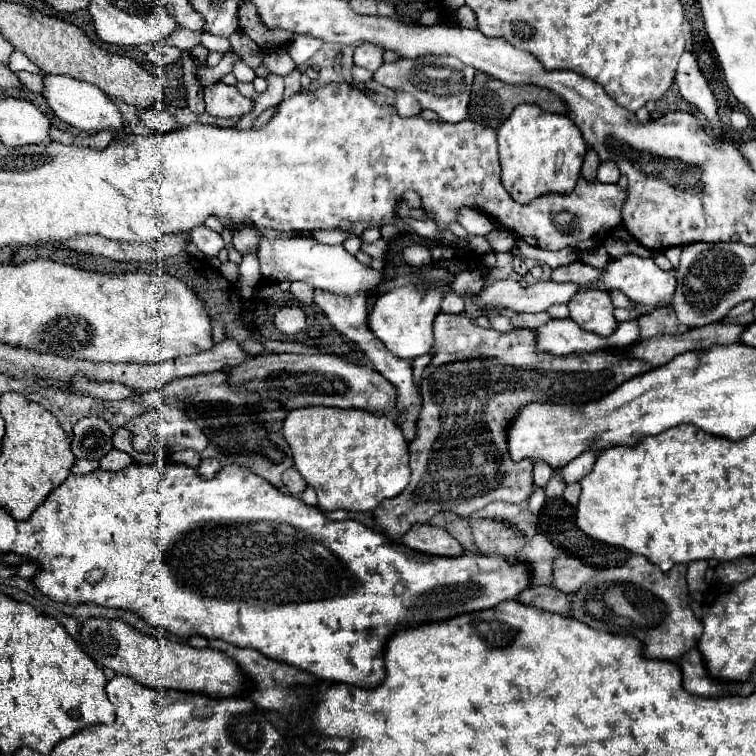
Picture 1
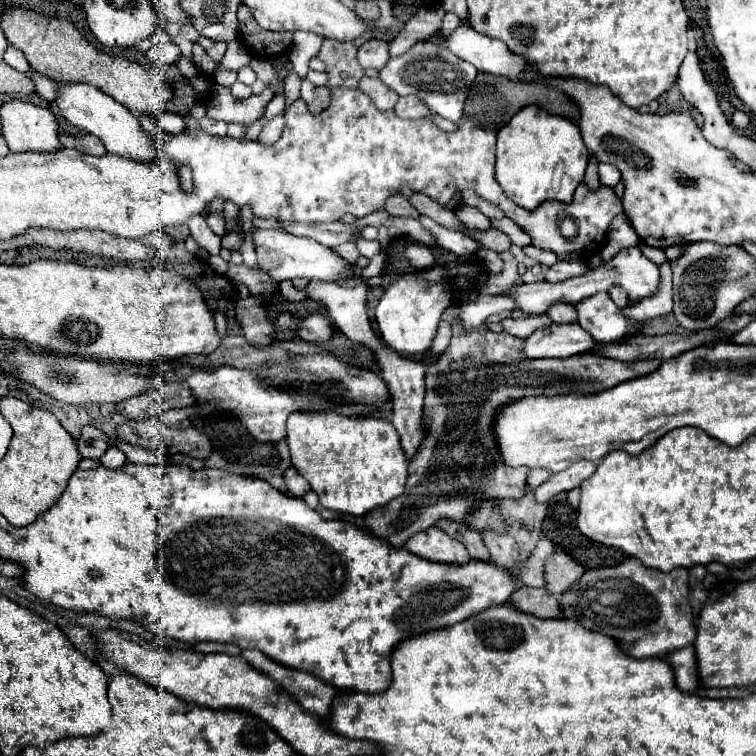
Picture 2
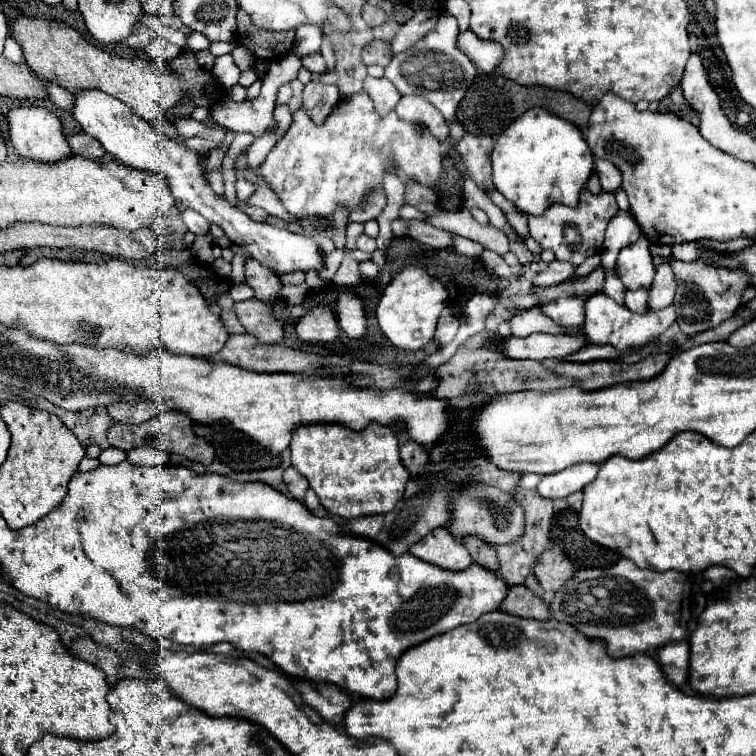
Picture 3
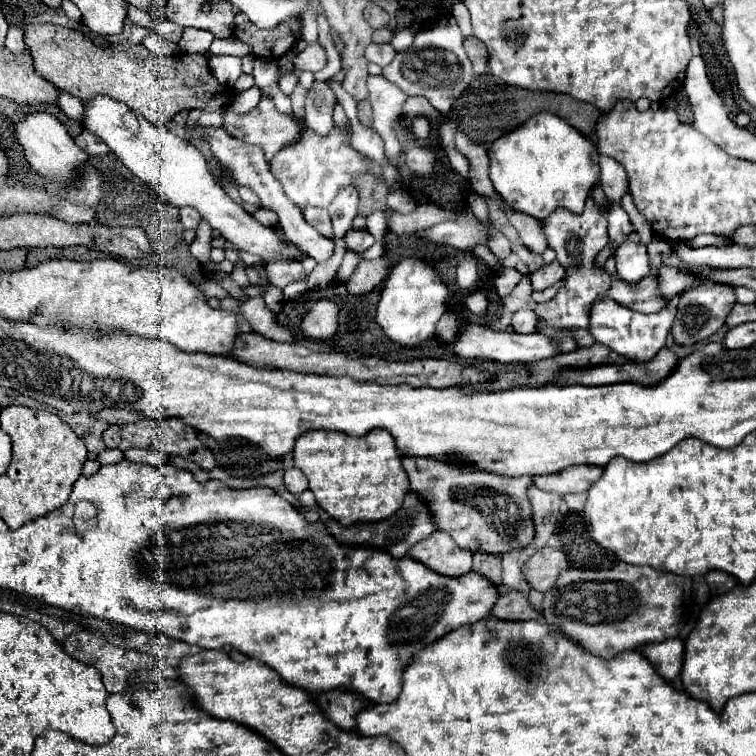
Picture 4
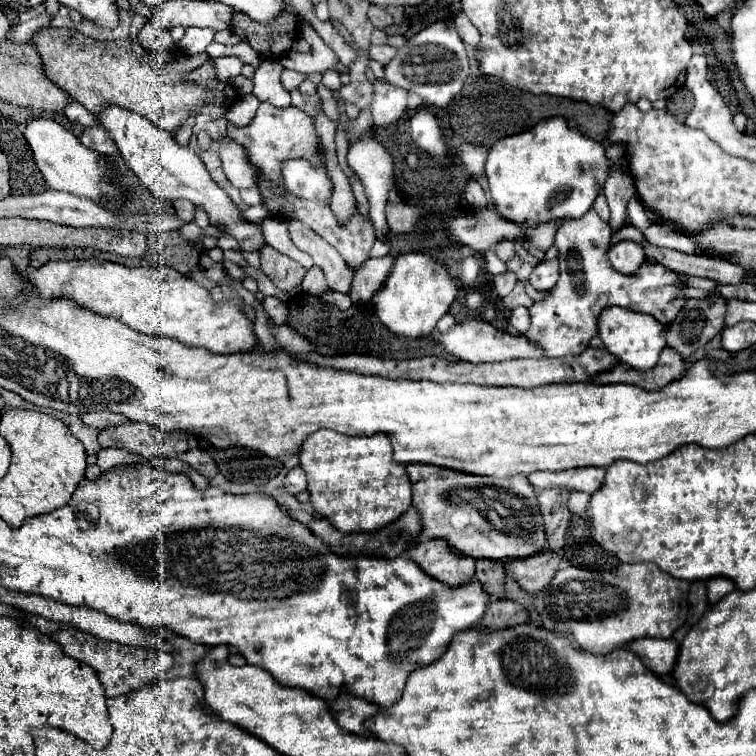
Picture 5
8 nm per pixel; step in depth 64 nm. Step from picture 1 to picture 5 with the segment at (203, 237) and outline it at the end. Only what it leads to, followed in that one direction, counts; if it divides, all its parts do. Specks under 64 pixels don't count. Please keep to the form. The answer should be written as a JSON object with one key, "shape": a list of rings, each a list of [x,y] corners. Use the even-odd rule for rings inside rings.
{"shape":[[[174,202],[174,210],[184,222],[192,222],[194,220],[194,206],[192,206],[192,202]]]}

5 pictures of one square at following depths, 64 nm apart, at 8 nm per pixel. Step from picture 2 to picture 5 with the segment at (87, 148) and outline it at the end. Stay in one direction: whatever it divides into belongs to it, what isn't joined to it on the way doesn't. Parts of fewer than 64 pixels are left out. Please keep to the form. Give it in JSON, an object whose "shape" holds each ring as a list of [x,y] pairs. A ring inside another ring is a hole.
{"shape":[[[92,126],[92,128],[86,128],[80,142],[92,150],[98,150],[100,154],[106,154],[106,156],[112,156],[112,154],[120,154],[118,146],[112,142],[112,138],[108,138],[108,132],[102,128],[102,126]]]}

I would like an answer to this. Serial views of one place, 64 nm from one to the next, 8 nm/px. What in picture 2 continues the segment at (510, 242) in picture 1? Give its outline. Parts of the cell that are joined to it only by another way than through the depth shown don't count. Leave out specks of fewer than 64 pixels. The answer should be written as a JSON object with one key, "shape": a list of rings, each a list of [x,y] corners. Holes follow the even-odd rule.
{"shape":[[[460,222],[460,226],[464,228],[464,234],[466,236],[470,236],[470,238],[474,238],[476,242],[480,242],[484,248],[488,248],[488,250],[494,250],[494,252],[506,252],[508,248],[510,248],[510,238],[504,234],[504,232],[500,232],[500,230],[496,230],[496,228],[488,228],[488,230],[468,230],[468,226],[464,226],[462,222]]]}

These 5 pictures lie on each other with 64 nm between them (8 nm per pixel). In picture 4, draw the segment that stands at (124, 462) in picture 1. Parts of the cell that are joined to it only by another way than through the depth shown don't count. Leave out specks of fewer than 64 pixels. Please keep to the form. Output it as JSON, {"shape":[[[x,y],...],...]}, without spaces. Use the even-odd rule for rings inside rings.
{"shape":[[[106,448],[106,450],[102,450],[100,454],[98,454],[98,462],[104,466],[104,464],[118,464],[120,460],[124,460],[124,452],[122,450],[110,450],[110,448]]]}

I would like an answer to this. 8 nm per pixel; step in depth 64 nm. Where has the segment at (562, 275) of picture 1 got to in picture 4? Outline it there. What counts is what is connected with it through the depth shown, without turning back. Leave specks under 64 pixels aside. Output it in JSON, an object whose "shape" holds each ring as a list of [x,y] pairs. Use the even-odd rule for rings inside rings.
{"shape":[[[554,260],[552,264],[546,264],[540,270],[536,270],[530,276],[530,282],[532,282],[534,290],[546,290],[548,286],[560,282],[562,278],[564,278],[564,268],[558,264],[558,260]]]}

